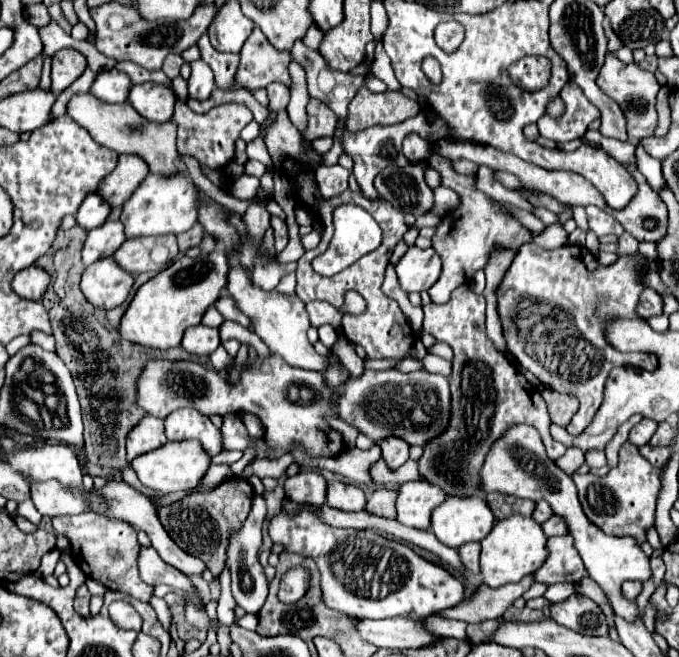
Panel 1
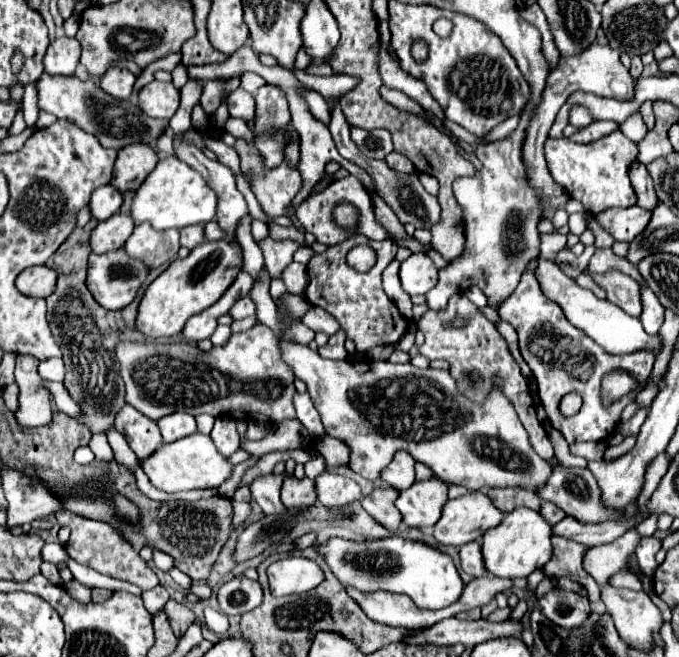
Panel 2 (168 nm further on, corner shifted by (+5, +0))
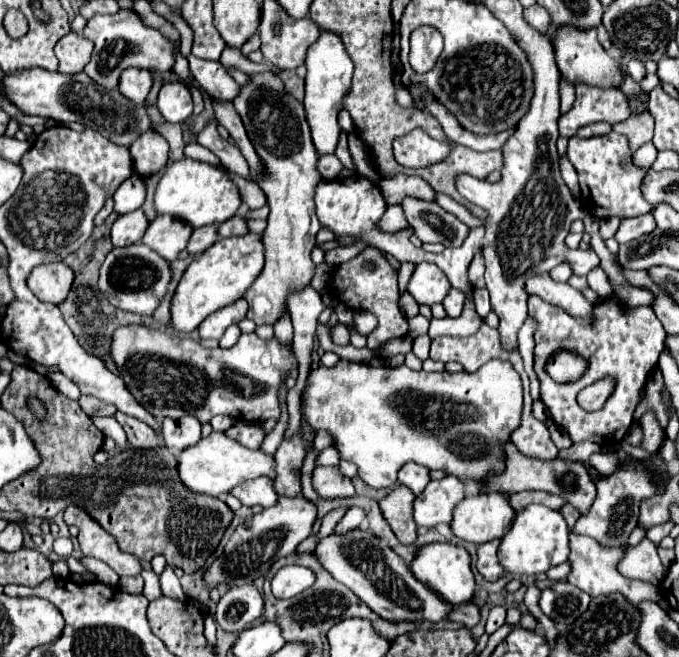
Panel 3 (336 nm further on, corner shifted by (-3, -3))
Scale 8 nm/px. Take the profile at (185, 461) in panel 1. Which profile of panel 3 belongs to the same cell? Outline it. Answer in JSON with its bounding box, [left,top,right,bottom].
[178,432,274,496]

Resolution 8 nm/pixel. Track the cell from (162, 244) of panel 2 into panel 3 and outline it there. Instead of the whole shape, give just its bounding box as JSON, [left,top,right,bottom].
[142,216,192,262]

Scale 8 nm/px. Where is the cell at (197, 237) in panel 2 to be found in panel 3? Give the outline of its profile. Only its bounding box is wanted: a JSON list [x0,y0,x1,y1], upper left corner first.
[188,226,218,254]

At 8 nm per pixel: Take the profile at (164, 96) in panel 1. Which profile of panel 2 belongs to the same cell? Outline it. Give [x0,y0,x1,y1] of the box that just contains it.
[138,81,180,119]

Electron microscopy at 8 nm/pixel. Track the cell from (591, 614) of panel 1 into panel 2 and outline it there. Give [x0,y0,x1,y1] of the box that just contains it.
[540,587,590,629]

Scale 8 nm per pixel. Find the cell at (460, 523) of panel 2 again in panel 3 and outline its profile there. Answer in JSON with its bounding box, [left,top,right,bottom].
[450,492,516,544]

